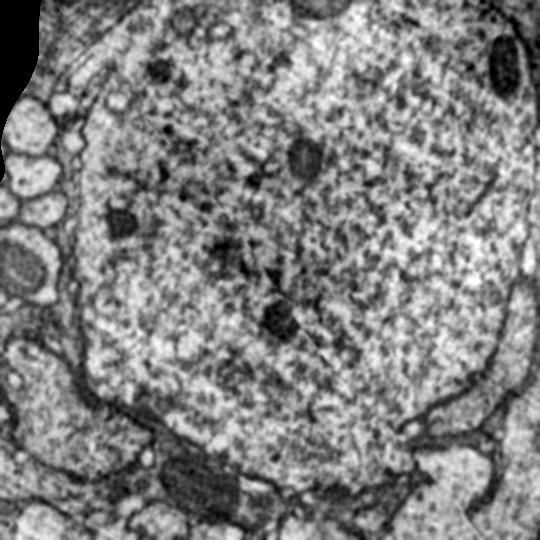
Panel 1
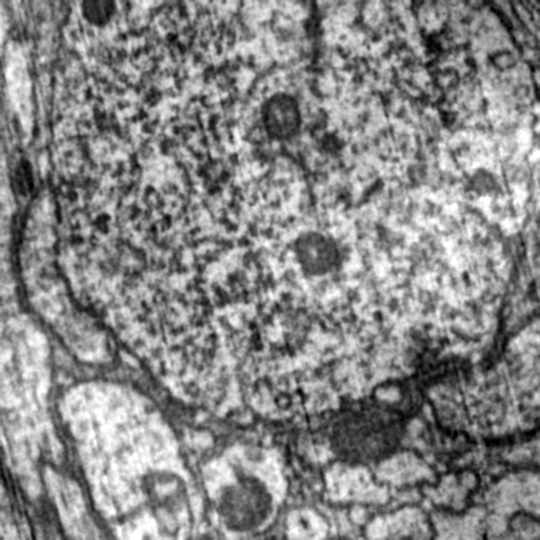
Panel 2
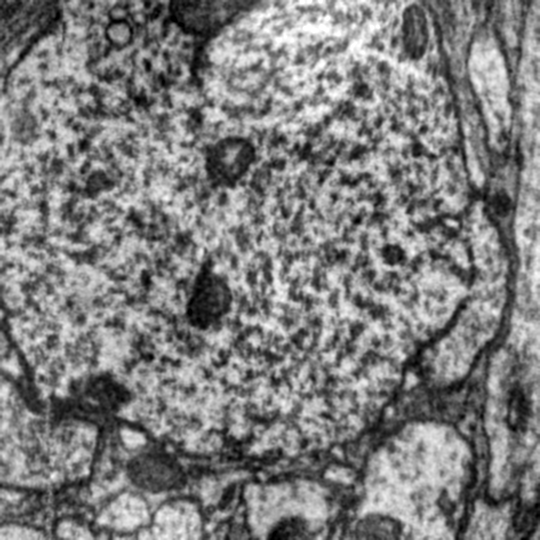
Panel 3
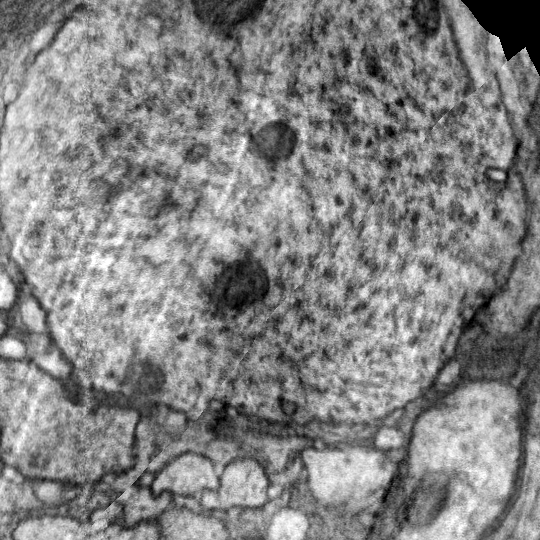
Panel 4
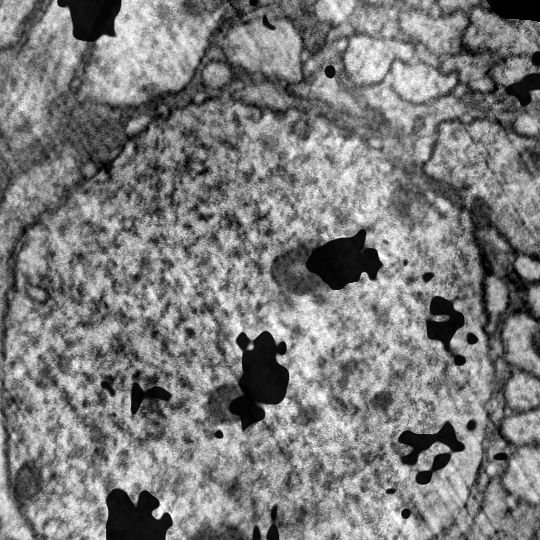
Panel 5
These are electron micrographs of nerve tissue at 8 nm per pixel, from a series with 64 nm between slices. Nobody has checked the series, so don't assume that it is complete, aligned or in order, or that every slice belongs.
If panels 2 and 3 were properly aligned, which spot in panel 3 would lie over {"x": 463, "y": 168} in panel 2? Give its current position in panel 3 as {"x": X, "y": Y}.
{"x": 46, "y": 216}

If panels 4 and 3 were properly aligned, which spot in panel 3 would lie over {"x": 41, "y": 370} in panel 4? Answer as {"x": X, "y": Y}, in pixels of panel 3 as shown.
{"x": 1, "y": 375}

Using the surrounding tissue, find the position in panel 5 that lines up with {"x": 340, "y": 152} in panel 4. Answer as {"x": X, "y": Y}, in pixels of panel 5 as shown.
{"x": 170, "y": 373}

